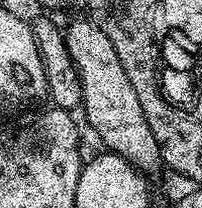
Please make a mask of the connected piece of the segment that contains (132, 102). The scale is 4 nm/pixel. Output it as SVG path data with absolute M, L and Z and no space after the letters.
M87 17L75 19L65 27L65 38L69 57L81 81L81 112L88 125L110 154L128 159L140 171L151 173L161 163L157 137L153 137L153 129L149 129L149 121L145 121L145 109L141 109L141 100L129 82L125 65L121 65L121 57L117 57L117 49L113 49L109 37L105 37L98 25Z

